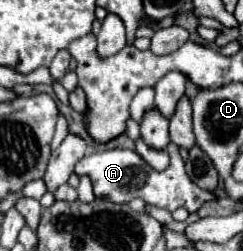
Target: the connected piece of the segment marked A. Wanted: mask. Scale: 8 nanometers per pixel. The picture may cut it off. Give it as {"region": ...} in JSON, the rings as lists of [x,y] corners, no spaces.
{"region":[[[170,143],[166,149],[170,153],[170,167],[166,171],[154,171],[144,159],[130,149],[112,149],[112,151],[96,151],[88,157],[84,157],[74,173],[78,177],[88,175],[94,187],[96,197],[104,197],[112,203],[130,203],[136,197],[142,197],[148,205],[162,207],[168,211],[174,211],[178,207],[186,207],[190,213],[196,213],[198,207],[216,195],[210,191],[202,191],[184,171],[184,161],[180,157],[180,147],[176,143]]]}

